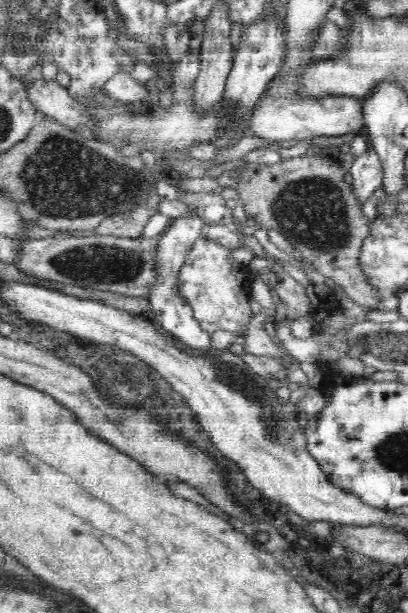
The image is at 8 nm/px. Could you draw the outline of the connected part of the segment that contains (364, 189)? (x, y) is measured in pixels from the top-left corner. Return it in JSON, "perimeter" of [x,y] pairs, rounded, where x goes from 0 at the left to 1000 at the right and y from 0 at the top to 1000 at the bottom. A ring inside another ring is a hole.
{"perimeter":[[[904,240],[890,253],[880,253],[858,272],[865,290],[860,307],[885,330],[885,338],[909,318],[929,316],[939,300],[939,271],[924,248]]]}

